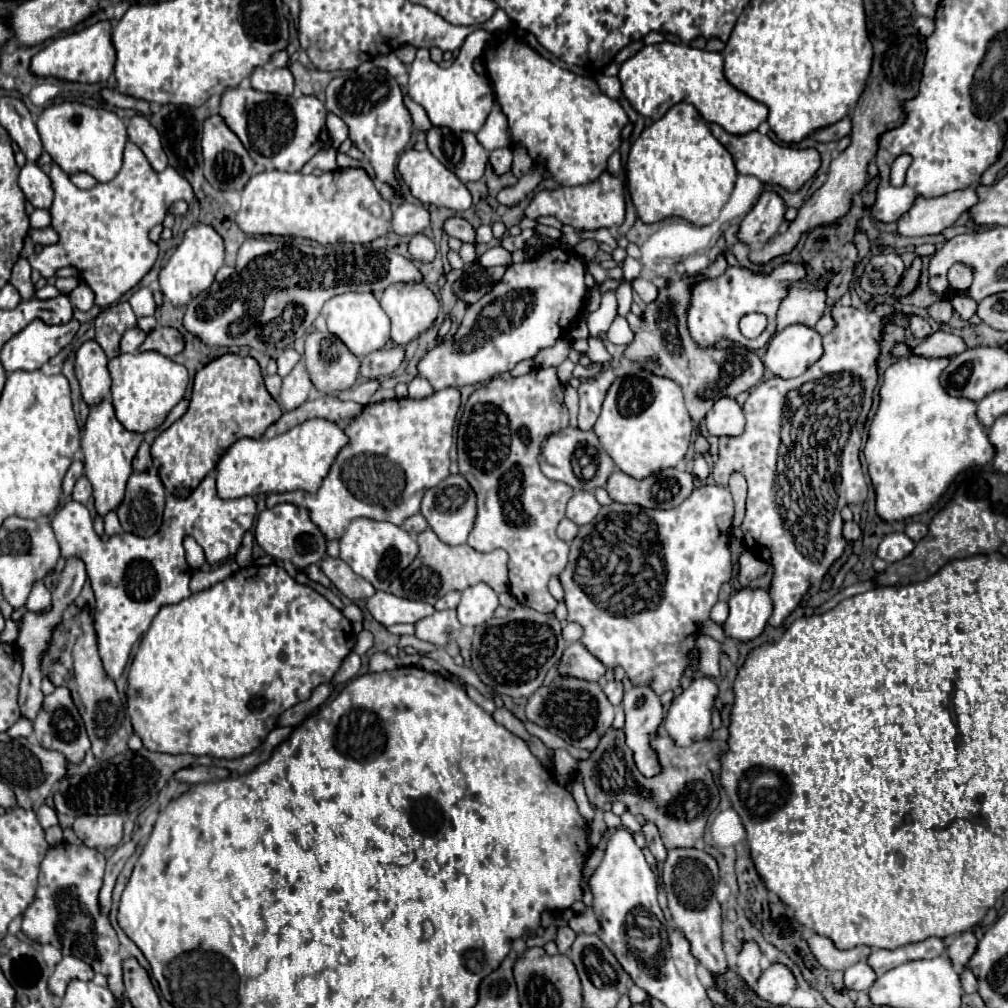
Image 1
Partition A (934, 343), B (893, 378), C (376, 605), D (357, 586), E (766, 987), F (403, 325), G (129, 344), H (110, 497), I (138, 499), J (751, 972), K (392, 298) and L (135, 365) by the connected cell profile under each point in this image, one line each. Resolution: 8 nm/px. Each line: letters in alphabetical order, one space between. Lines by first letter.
A
B
C
D
E
F K
G
H
I
J
L

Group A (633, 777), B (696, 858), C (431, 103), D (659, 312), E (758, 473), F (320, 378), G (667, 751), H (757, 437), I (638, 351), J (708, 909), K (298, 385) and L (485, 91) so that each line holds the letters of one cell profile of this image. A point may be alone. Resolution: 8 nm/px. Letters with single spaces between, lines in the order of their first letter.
A G
B J
C L
D I
E H
F
K

